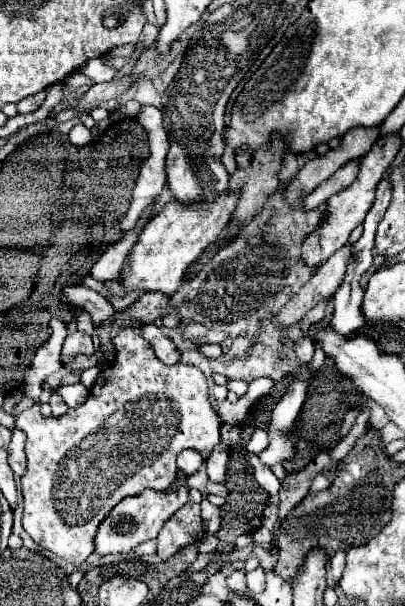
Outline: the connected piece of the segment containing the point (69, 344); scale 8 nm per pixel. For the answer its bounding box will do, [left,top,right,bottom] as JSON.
[61,332,95,362]

